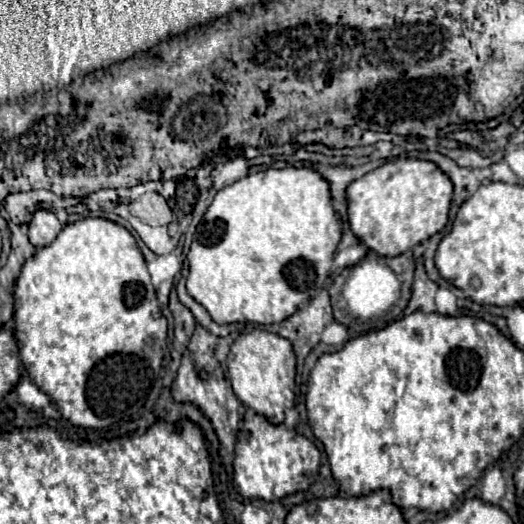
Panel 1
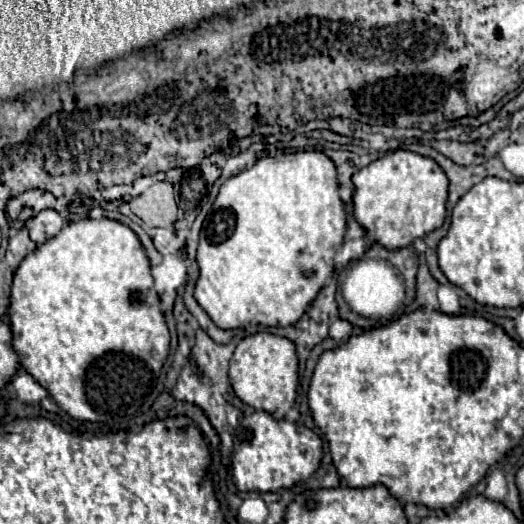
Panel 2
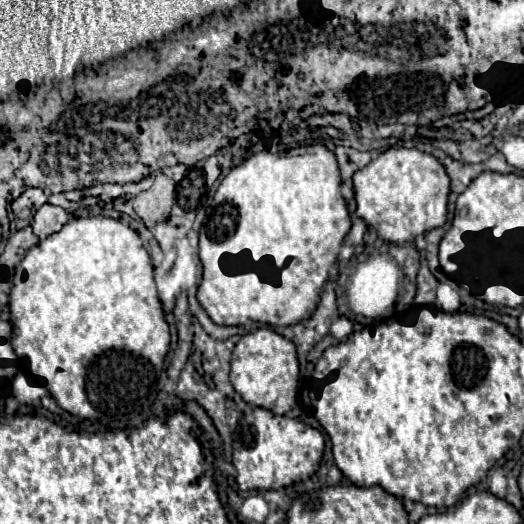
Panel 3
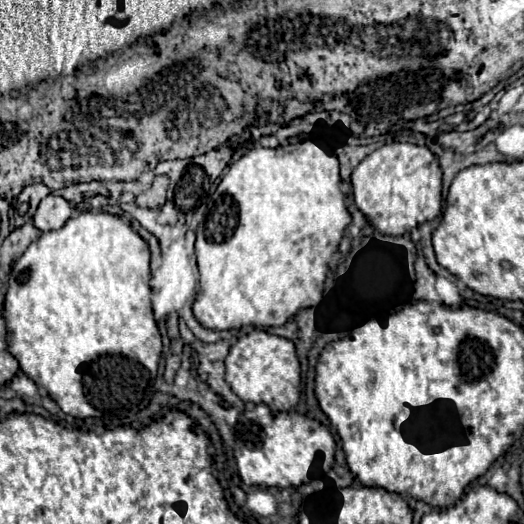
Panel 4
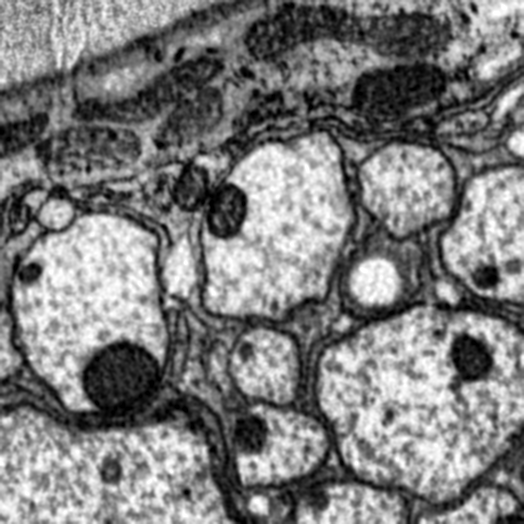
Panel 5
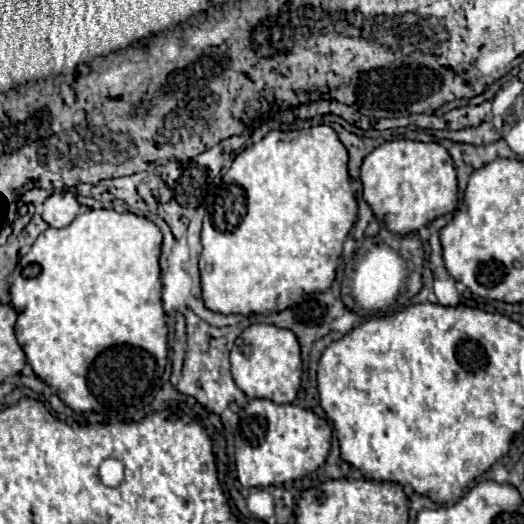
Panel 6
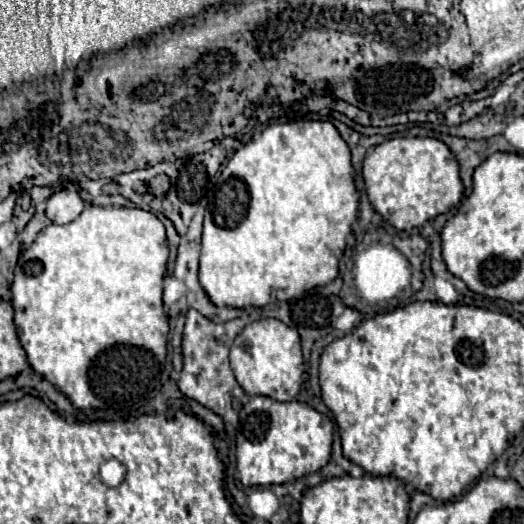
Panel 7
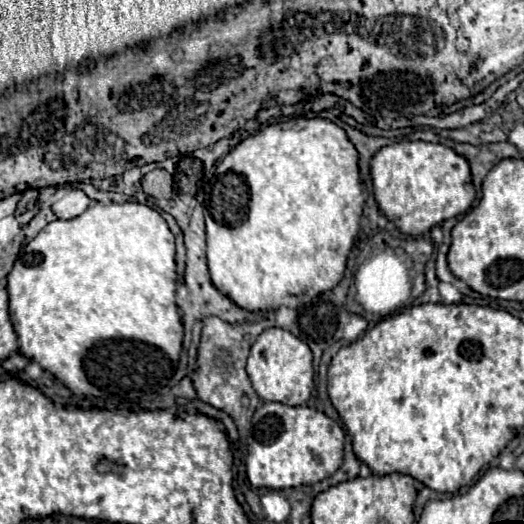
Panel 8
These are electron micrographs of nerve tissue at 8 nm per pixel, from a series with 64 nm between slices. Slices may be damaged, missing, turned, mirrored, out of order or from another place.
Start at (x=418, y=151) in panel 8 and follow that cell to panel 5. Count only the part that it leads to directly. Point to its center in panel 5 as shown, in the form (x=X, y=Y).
(x=406, y=187)

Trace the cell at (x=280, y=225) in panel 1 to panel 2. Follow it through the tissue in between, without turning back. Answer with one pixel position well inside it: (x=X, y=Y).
(x=267, y=249)

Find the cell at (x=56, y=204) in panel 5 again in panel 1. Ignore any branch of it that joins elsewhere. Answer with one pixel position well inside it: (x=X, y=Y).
(x=43, y=229)

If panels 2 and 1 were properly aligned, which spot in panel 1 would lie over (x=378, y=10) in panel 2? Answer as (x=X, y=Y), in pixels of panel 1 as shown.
(x=382, y=10)

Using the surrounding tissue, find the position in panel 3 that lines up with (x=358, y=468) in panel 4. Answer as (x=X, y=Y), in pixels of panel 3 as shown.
(x=349, y=465)

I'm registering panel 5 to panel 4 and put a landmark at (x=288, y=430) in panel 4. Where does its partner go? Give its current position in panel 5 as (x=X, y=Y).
(x=283, y=430)

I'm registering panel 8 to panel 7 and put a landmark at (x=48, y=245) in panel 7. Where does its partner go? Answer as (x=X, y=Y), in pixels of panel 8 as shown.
(x=48, y=242)

